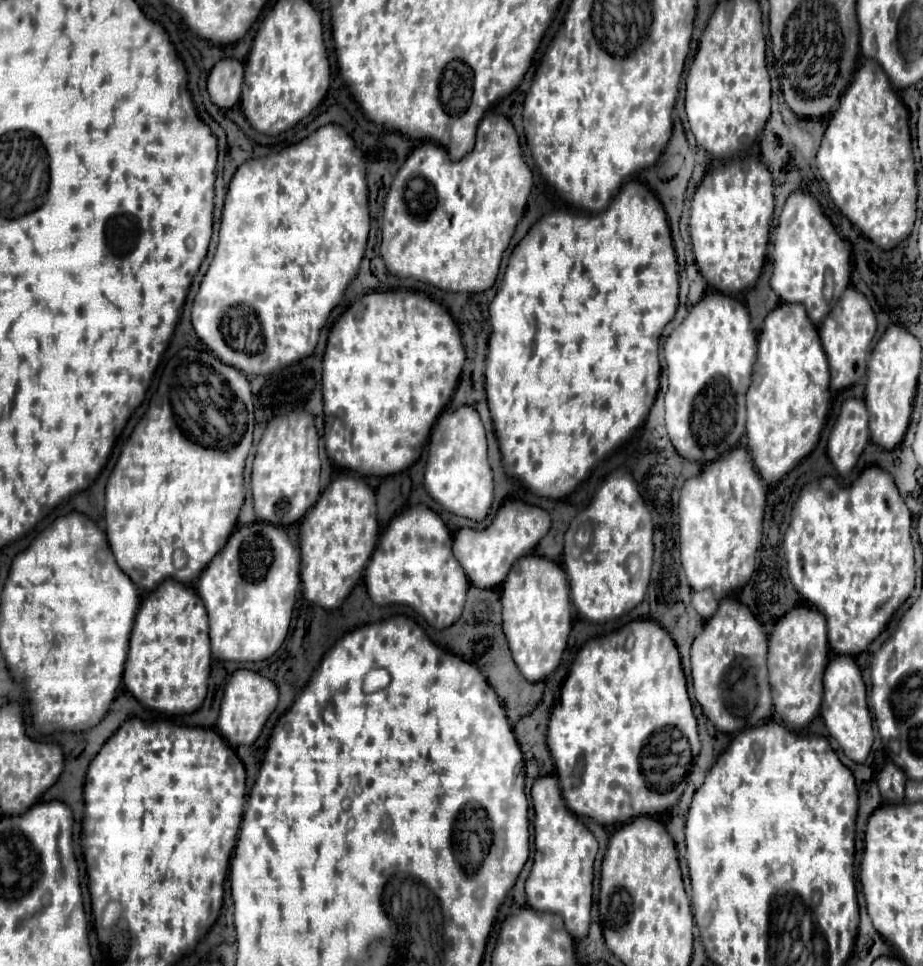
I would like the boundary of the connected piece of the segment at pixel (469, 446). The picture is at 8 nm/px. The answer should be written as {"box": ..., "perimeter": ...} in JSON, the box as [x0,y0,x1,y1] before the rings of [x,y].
{"box":[423,404,493,520],"perimeter":[[[463,404],[455,410],[445,410],[437,422],[429,436],[423,487],[445,510],[473,520],[483,520],[493,500],[493,470],[487,456],[481,418],[473,406]]]}

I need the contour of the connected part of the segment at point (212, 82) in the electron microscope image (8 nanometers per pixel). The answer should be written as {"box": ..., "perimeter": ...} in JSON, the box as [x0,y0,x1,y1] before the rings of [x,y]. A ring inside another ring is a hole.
{"box":[207,58,243,108],"perimeter":[[[221,58],[207,78],[207,90],[211,100],[219,108],[231,108],[239,100],[239,88],[243,82],[243,62],[235,58]]]}

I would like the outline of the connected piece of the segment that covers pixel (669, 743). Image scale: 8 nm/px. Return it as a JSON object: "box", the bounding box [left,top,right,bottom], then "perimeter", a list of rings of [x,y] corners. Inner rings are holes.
{"box":[547,620,699,824],"perimeter":[[[633,620],[613,634],[585,642],[571,666],[567,684],[561,688],[559,702],[553,706],[553,712],[549,716],[547,744],[557,768],[563,798],[567,800],[571,812],[575,812],[577,816],[595,818],[599,824],[625,824],[633,816],[659,814],[671,808],[683,794],[685,784],[681,782],[669,792],[655,792],[647,786],[645,776],[641,774],[641,764],[637,764],[641,748],[657,748],[659,758],[679,758],[677,764],[693,764],[695,754],[691,750],[691,744],[699,744],[697,720],[687,694],[685,674],[681,668],[677,646],[669,632],[653,620]],[[629,634],[635,636],[635,646],[631,650],[625,650],[623,644]],[[579,756],[583,758],[583,772],[581,778],[575,778]]]}

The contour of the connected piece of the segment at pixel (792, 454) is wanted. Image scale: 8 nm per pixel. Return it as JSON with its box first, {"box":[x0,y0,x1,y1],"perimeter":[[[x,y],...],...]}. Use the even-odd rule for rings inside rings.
{"box":[747,302,829,484],"perimeter":[[[781,302],[775,310],[771,310],[763,322],[759,332],[759,350],[757,362],[753,368],[751,386],[747,390],[747,448],[759,474],[767,484],[781,480],[801,458],[805,458],[817,444],[821,428],[825,424],[825,416],[829,410],[829,366],[827,356],[823,352],[819,332],[815,324],[807,318],[803,304],[787,304]]]}

